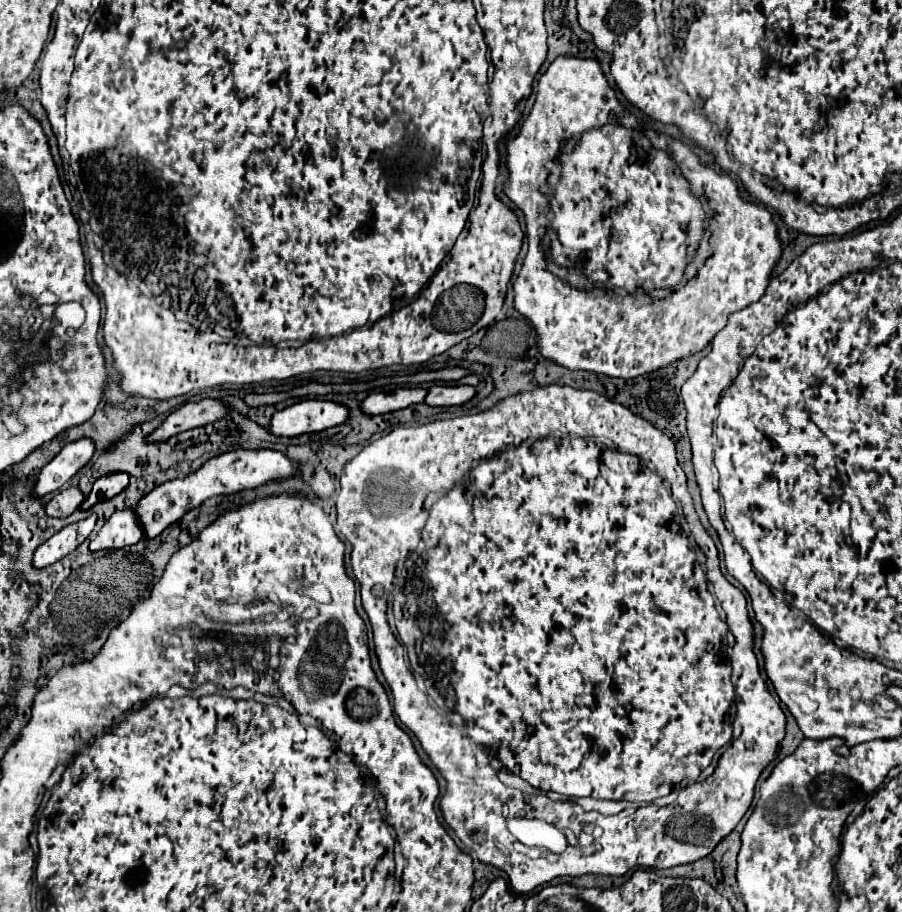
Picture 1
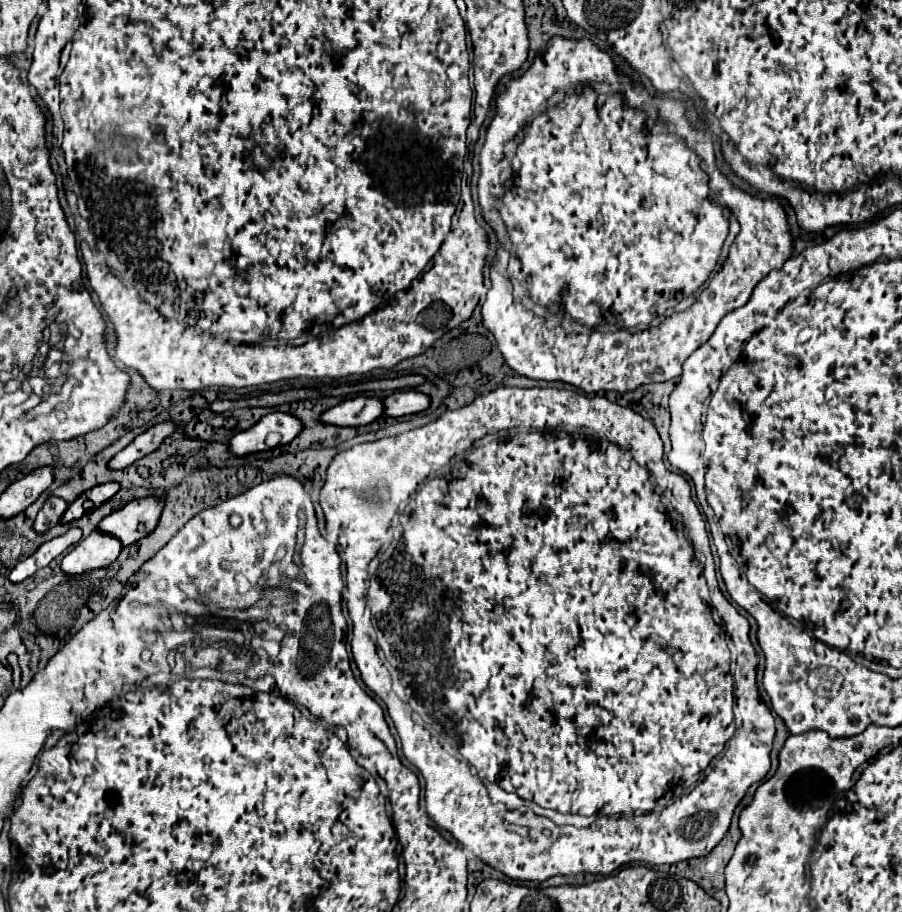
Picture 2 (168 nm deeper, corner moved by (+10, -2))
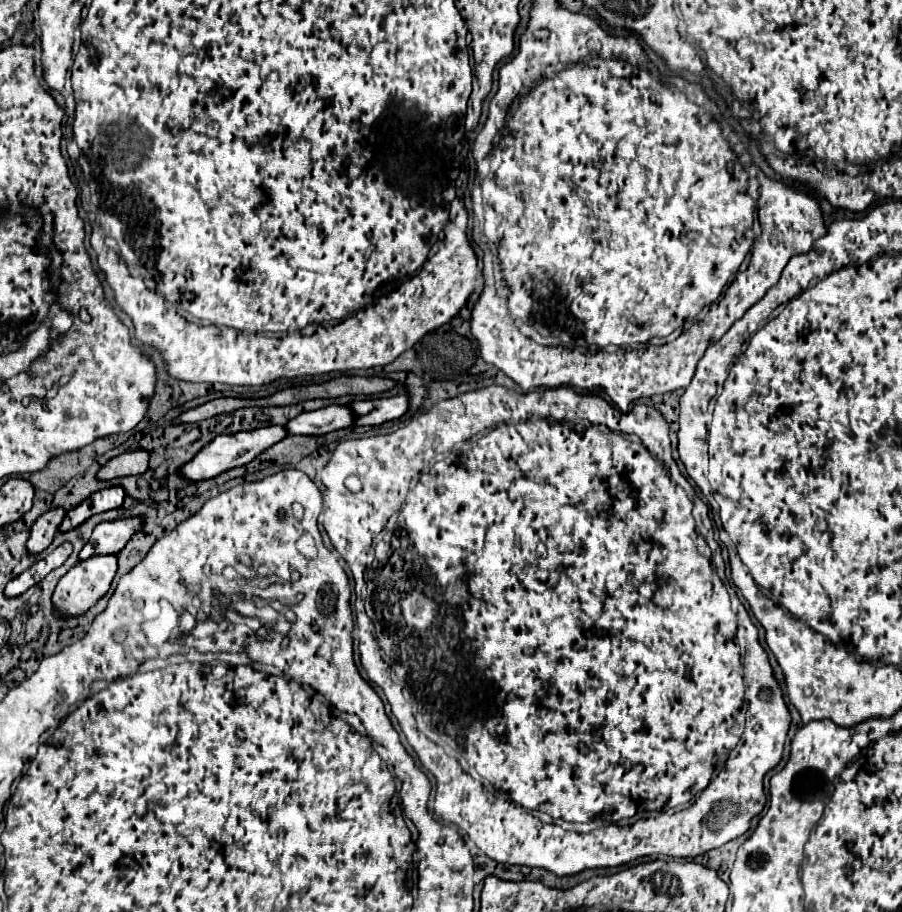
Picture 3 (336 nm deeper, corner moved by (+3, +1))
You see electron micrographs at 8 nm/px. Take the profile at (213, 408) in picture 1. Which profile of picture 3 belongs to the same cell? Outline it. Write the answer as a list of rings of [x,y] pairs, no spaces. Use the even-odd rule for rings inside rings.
[[[143,448],[127,450],[115,458],[111,458],[97,474],[99,480],[113,480],[119,476],[131,476],[131,474],[143,474],[147,470],[149,452]]]

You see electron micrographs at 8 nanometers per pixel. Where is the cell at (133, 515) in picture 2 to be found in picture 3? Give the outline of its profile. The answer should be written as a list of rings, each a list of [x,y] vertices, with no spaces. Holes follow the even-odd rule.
[[[137,516],[115,520],[115,522],[101,522],[95,526],[79,558],[85,560],[95,554],[117,554],[119,550],[123,550],[129,538],[139,530],[143,530],[143,518],[137,518]]]

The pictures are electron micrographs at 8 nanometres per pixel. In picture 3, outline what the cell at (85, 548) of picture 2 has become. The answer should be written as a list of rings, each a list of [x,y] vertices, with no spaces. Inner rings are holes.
[[[99,554],[79,560],[57,584],[53,606],[61,614],[77,616],[87,612],[111,586],[117,572],[117,556]]]

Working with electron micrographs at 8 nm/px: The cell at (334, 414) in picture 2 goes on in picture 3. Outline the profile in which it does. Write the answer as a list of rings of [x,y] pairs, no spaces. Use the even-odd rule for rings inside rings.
[[[331,404],[313,412],[303,412],[297,418],[293,418],[285,428],[289,434],[311,434],[321,436],[333,430],[341,430],[355,424],[355,412],[351,406],[339,406]]]

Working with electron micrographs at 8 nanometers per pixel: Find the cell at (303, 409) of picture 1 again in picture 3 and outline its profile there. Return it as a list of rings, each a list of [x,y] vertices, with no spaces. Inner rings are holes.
[[[265,426],[259,430],[245,430],[245,432],[237,432],[237,434],[229,434],[229,436],[217,436],[215,440],[211,440],[191,462],[187,462],[181,468],[181,474],[193,482],[197,480],[207,480],[207,478],[215,478],[221,472],[227,472],[235,466],[245,466],[251,460],[255,460],[261,452],[265,452],[269,446],[281,442],[287,436],[287,428],[285,426]]]

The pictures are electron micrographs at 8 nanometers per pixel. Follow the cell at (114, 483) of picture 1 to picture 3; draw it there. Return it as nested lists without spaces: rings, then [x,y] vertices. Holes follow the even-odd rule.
[[[117,486],[99,490],[95,494],[91,494],[91,512],[99,514],[99,512],[107,512],[111,508],[117,508]]]

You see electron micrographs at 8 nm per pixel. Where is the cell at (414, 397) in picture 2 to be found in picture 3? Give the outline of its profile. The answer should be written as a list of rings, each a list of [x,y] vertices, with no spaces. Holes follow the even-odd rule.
[[[391,396],[391,398],[375,398],[365,402],[353,402],[351,408],[357,414],[357,426],[379,426],[389,420],[401,418],[409,410],[409,396]]]

